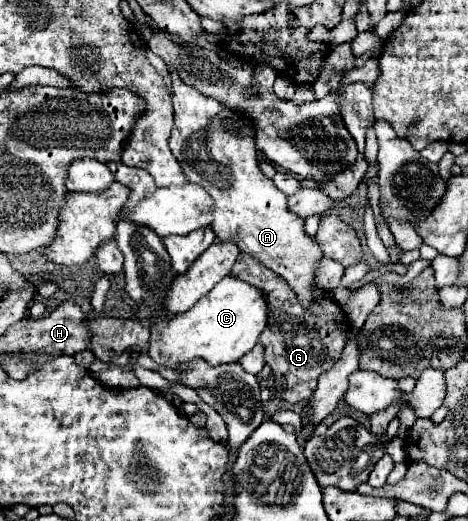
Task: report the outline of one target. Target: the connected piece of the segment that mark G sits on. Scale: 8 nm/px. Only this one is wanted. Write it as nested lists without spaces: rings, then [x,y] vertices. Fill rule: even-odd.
[[[239,252],[237,262],[233,264],[231,276],[237,276],[241,280],[247,280],[247,284],[255,284],[265,292],[269,300],[269,326],[265,332],[261,332],[261,346],[265,348],[265,364],[273,372],[275,388],[281,388],[281,382],[287,380],[287,388],[283,388],[281,398],[289,404],[305,402],[317,388],[317,378],[321,372],[327,372],[341,356],[345,348],[345,334],[347,324],[337,320],[337,316],[343,316],[341,308],[335,304],[329,292],[313,288],[313,296],[317,296],[315,308],[303,308],[301,302],[295,298],[293,290],[279,280],[269,268],[263,268],[261,262],[253,260],[253,256]]]

